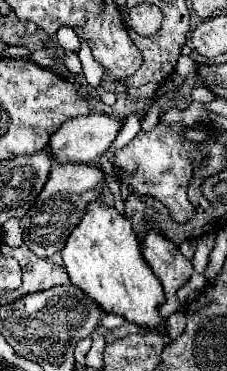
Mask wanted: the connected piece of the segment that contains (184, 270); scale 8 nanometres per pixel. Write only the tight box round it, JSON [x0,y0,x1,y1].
[142,228,192,318]

